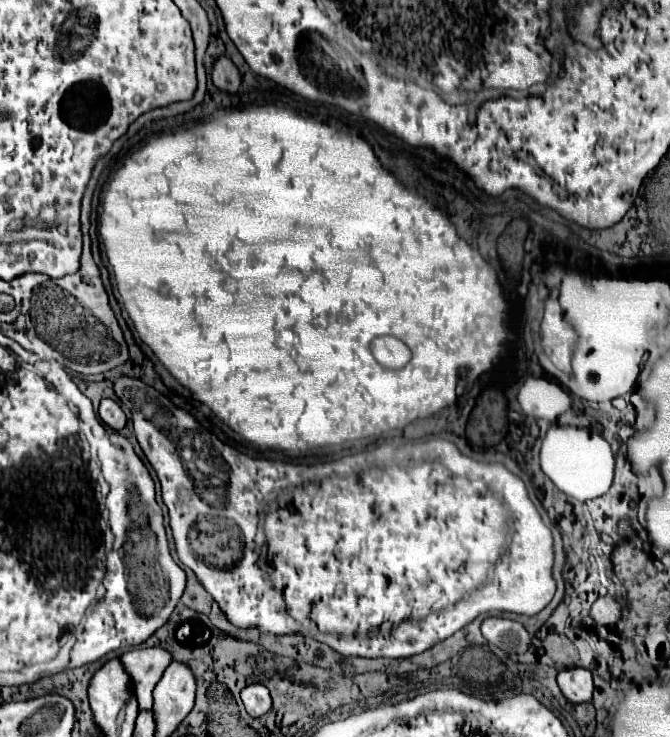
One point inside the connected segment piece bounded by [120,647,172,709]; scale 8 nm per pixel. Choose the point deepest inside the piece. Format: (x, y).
(145, 666)

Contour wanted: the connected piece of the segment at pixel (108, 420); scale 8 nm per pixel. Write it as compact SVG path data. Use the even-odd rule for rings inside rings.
M102 399L102 401L100 401L98 415L100 415L100 419L102 419L108 427L112 427L112 429L116 429L116 431L120 431L120 429L126 427L126 415L124 415L124 411L118 407L118 403L112 401L112 399Z

